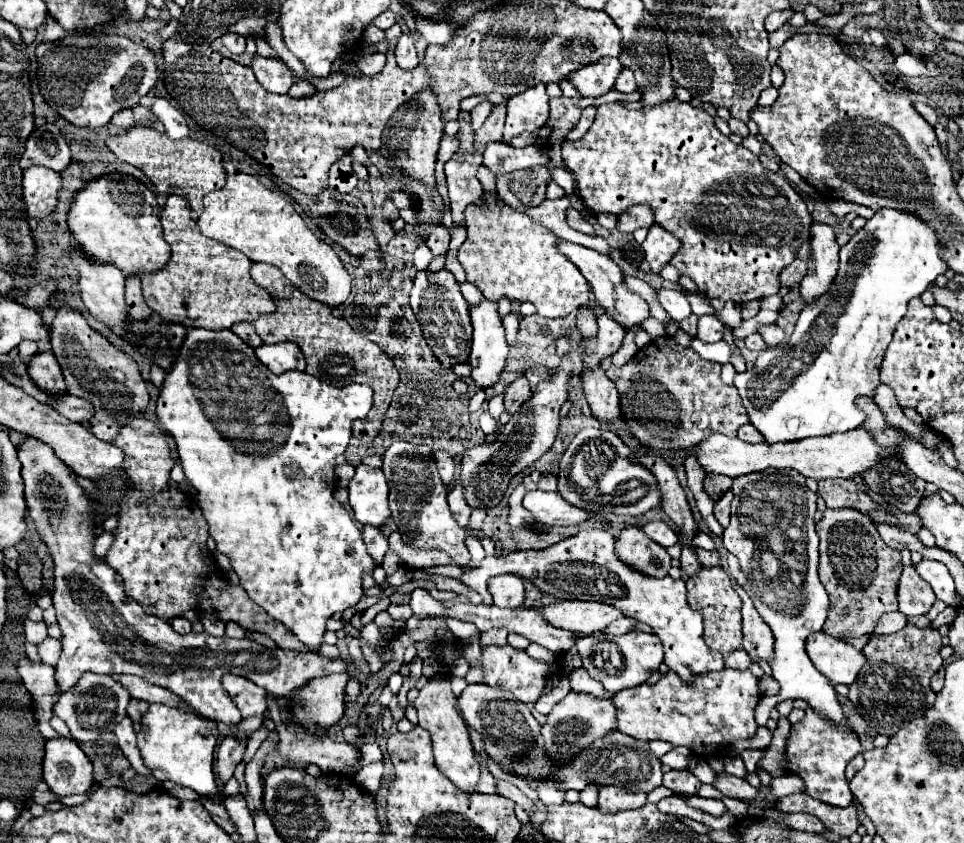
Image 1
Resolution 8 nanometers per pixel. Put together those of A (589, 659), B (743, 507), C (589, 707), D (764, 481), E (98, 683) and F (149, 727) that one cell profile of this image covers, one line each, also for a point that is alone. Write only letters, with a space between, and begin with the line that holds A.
A
B D
C
E
F

